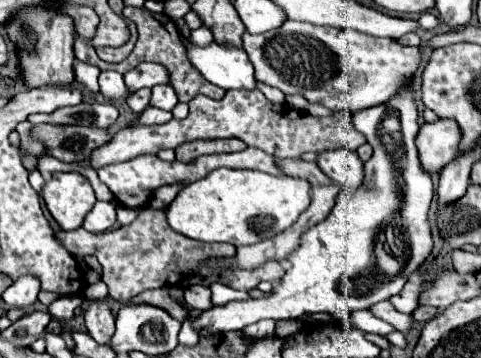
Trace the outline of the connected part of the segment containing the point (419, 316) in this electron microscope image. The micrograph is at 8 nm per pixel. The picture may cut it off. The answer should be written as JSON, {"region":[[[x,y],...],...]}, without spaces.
{"region":[[[419,306],[415,312],[413,312],[413,318],[417,322],[427,322],[431,318],[437,316],[437,308],[431,308],[431,306]]]}

